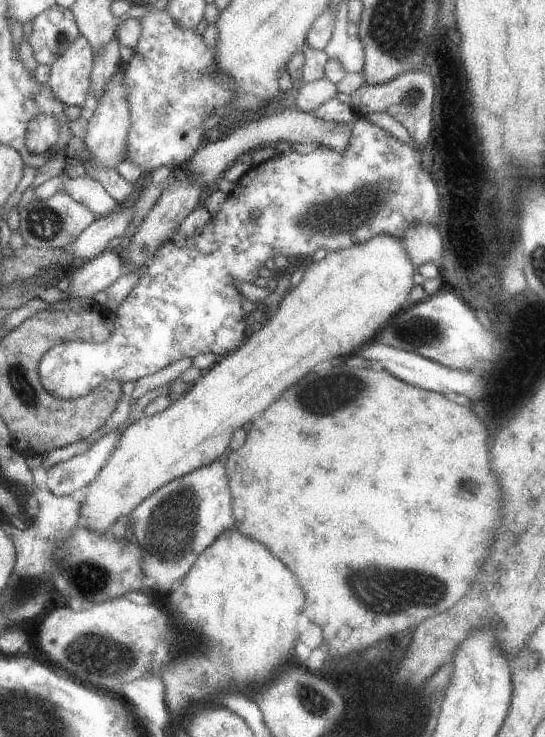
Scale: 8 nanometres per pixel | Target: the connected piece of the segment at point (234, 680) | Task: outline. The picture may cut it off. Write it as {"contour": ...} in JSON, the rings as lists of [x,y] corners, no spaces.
{"contour":[[[223,530],[211,546],[207,546],[194,560],[188,572],[179,582],[173,582],[165,594],[164,608],[167,614],[199,638],[201,648],[193,654],[183,654],[171,664],[163,664],[157,674],[165,686],[165,702],[171,714],[181,712],[189,702],[201,700],[211,690],[217,688],[241,688],[251,682],[261,682],[273,674],[275,668],[289,662],[293,663],[295,640],[295,620],[301,610],[303,594],[289,570],[273,558],[267,548],[259,542],[249,540],[237,530]]]}

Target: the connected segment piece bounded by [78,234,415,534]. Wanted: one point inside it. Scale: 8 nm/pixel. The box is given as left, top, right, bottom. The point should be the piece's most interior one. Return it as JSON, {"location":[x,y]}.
{"location":[341,302]}

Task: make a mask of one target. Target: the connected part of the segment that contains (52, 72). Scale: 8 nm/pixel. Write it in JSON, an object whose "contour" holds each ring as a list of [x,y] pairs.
{"contour":[[[81,36],[59,54],[49,66],[49,74],[43,83],[53,92],[53,96],[69,106],[81,106],[89,86],[93,52],[87,40]]]}

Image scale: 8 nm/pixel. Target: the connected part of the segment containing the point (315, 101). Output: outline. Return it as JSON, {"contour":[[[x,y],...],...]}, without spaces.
{"contour":[[[324,77],[308,83],[302,83],[295,87],[295,95],[291,100],[292,104],[301,111],[311,111],[323,102],[335,98],[337,94],[336,84],[331,83]]]}

